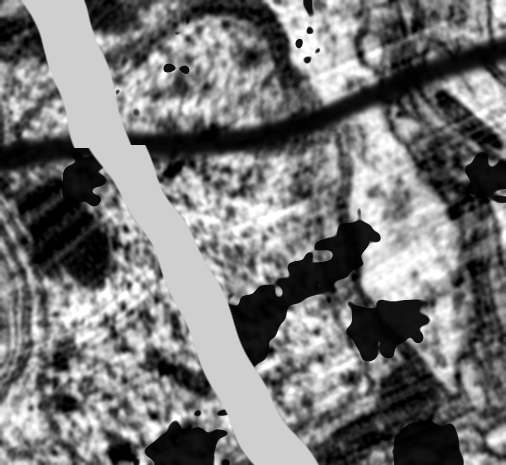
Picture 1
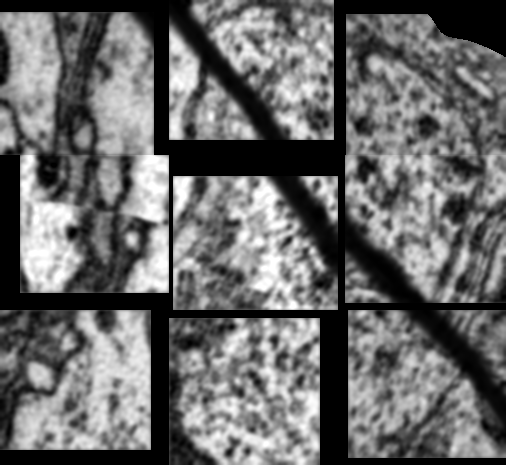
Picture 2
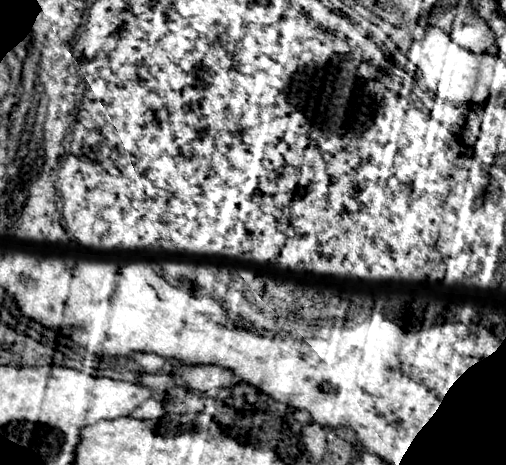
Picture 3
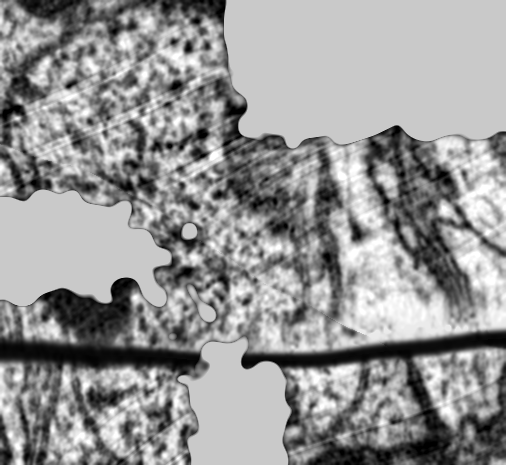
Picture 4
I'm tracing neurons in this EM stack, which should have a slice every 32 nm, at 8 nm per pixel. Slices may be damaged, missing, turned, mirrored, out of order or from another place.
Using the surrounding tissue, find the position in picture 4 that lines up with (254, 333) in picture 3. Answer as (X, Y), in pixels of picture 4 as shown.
(324, 163)

